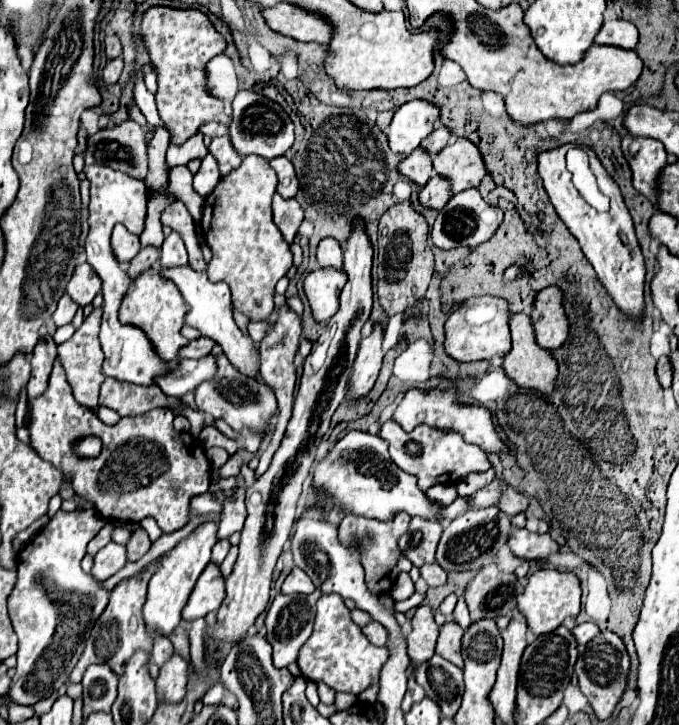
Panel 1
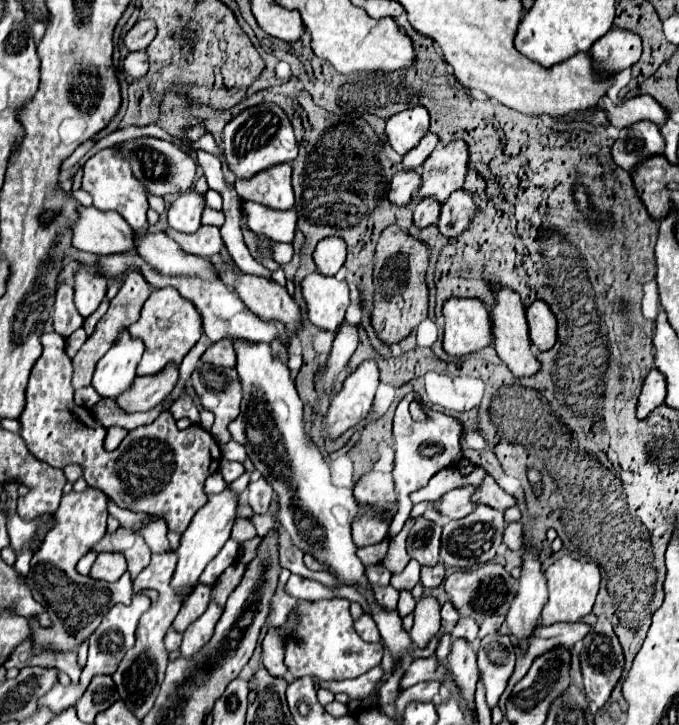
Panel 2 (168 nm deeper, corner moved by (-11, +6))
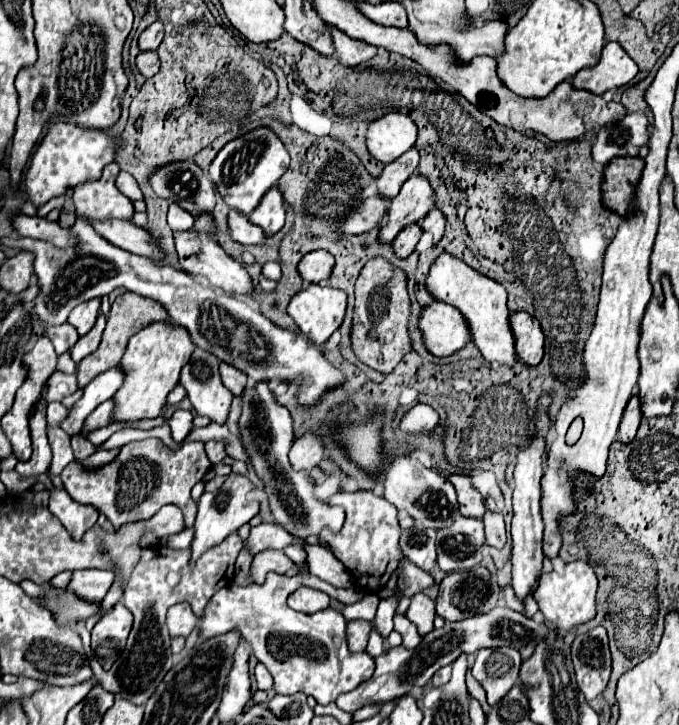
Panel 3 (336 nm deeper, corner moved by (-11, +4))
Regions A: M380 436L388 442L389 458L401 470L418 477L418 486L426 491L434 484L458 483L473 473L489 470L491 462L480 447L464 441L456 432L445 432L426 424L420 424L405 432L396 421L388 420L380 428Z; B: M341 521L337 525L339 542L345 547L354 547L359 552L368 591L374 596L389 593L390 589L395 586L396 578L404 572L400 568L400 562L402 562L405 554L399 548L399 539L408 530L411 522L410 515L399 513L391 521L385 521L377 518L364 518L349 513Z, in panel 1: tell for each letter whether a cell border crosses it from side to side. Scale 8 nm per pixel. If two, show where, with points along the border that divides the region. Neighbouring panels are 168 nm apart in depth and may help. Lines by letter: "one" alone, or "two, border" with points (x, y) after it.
A: one
B: one

